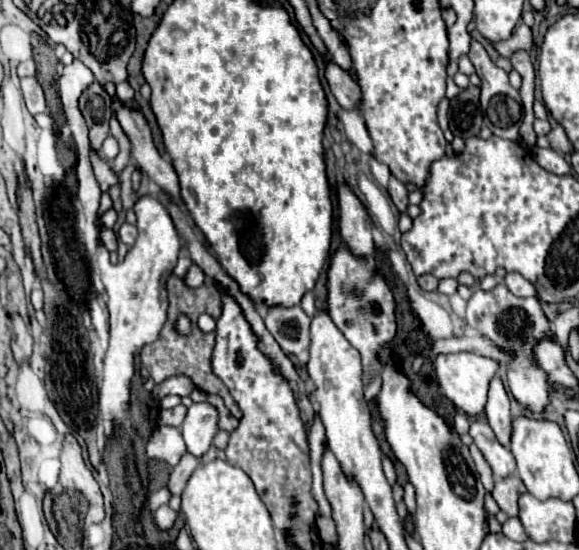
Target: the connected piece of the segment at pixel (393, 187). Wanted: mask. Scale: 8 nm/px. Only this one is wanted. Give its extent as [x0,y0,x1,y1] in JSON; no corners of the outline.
[387,176,407,212]

